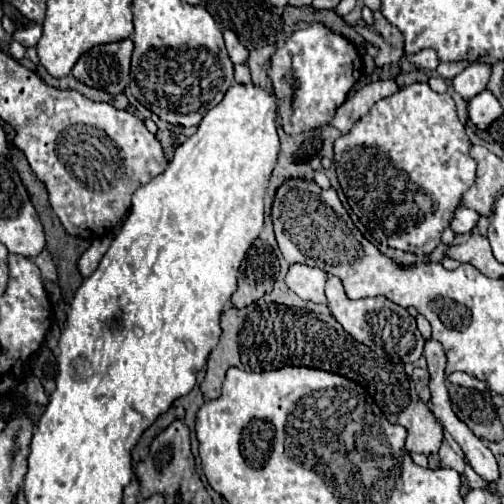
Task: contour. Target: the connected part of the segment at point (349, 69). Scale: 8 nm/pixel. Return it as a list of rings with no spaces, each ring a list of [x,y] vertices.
[[[316,23],[294,31],[290,41],[284,47],[280,47],[272,57],[270,69],[276,65],[276,61],[280,61],[286,55],[292,57],[292,71],[300,81],[300,87],[296,89],[294,103],[292,103],[294,131],[302,133],[302,131],[312,131],[316,127],[328,125],[336,109],[344,103],[348,91],[352,89],[352,85],[358,81],[362,73],[362,59],[356,47],[346,37],[332,33],[324,25]]]

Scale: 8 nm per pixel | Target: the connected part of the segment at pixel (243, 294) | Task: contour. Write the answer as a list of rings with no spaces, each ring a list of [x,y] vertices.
[[[256,239],[242,263],[238,275],[238,289],[230,297],[232,305],[242,309],[264,297],[266,293],[270,293],[278,273],[280,273],[280,263],[274,249],[268,243]]]

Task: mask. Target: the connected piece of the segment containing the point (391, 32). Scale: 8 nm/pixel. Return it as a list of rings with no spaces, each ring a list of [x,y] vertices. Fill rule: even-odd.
[[[374,11],[374,29],[384,37],[384,41],[388,45],[392,45],[396,49],[404,49],[404,37],[402,37],[402,33],[394,25],[390,25],[380,11]]]

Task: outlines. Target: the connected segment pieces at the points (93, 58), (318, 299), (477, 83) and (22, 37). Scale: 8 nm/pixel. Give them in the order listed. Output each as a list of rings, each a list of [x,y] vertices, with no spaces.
[[[132,41],[98,45],[84,53],[72,69],[72,75],[88,87],[108,91],[112,95],[122,93],[128,85]]]
[[[294,263],[286,275],[286,285],[304,301],[312,303],[328,303],[324,285],[326,285],[326,271],[310,265]]]
[[[472,63],[472,65],[468,65],[462,73],[458,73],[452,79],[452,87],[454,87],[454,91],[464,101],[470,101],[480,91],[486,89],[488,79],[490,79],[490,73],[492,73],[492,67],[490,65],[486,65],[486,63]]]
[[[32,25],[28,29],[18,29],[12,35],[16,41],[20,41],[24,47],[34,47],[38,43],[38,39],[42,37],[42,27],[40,25]]]

